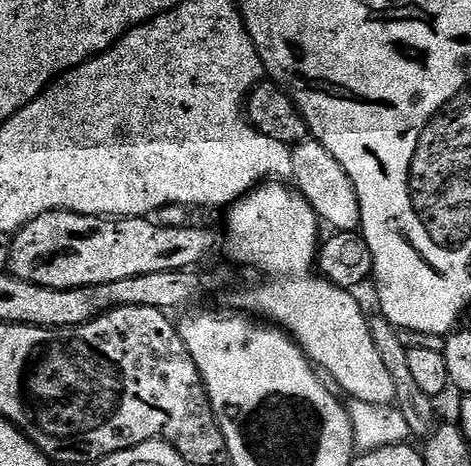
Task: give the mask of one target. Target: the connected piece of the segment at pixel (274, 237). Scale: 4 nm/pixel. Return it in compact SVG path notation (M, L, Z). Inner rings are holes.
M281 179L266 180L228 206L229 249L233 252L234 259L241 265L254 265L261 269L263 276L269 277L262 285L257 285L250 293L242 295L241 305L245 308L242 310L284 330L300 345L318 370L326 369L337 380L336 388L341 388L345 395L363 403L392 406L397 388L391 379L391 371L387 371L383 359L379 359L370 318L361 314L361 305L353 298L356 296L350 290L331 284L315 272L319 261L319 246L323 241L322 222L305 194L292 184L285 184L289 183Z

